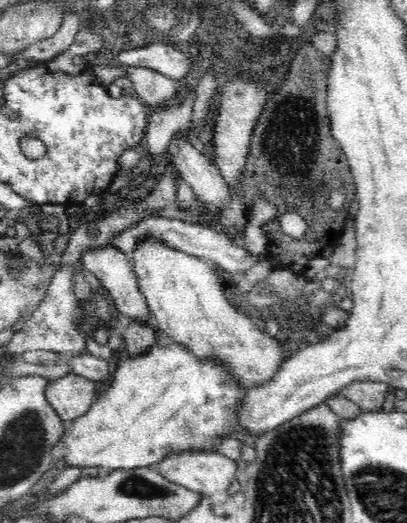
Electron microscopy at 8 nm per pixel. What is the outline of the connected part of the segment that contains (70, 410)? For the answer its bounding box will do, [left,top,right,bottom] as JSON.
[45,373,99,422]

